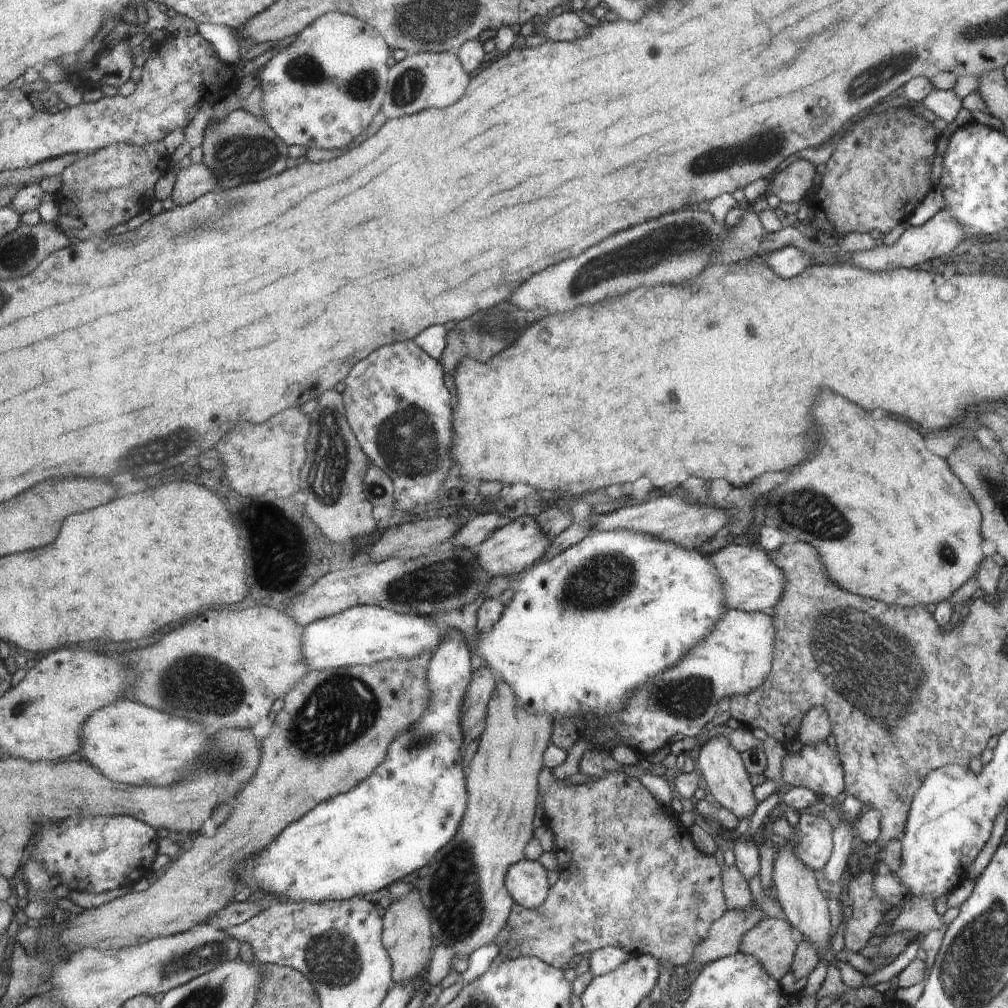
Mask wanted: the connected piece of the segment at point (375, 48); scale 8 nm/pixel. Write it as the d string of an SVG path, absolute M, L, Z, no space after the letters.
M328 12L303 31L290 46L280 49L260 72L265 121L290 147L346 148L370 126L387 93L390 50L382 36L362 20L340 12Z

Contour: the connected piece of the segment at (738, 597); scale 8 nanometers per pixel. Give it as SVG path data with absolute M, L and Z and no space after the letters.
M732 544L722 550L716 550L710 556L708 555L708 558L724 586L724 600L726 600L724 606L727 609L771 614L783 599L788 580L783 570L771 560L766 552L762 549L752 550L751 547Z

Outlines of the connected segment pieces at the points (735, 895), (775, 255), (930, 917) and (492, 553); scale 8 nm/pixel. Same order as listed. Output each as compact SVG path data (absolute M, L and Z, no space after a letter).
M735 864L724 866L722 880L728 911L738 910L740 912L740 910L746 910L754 904L749 882L738 872Z
M784 247L766 252L760 257L772 272L784 279L791 279L806 270L811 264L811 257L796 247Z
M912 896L910 900L902 903L900 915L890 926L886 936L896 932L910 930L916 933L928 934L931 930L944 927L943 916L935 912L935 903L926 896Z
M524 515L505 522L475 549L478 564L490 577L506 576L514 578L531 567L550 547L551 540L541 530L536 519Z

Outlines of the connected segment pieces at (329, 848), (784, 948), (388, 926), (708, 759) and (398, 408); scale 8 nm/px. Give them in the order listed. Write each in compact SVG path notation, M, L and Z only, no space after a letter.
M461 631L456 634L450 634L446 636L446 640L442 640L440 648L436 648L431 654L430 662L428 662L428 690L431 694L431 702L426 708L426 712L416 720L416 728L412 728L412 732L404 732L404 736L400 736L400 740L396 740L396 744L392 744L388 748L388 752L392 752L392 760L388 760L388 764L384 762L380 764L380 768L374 768L374 772L370 776L366 776L360 784L356 784L352 791L341 793L334 796L332 799L326 800L321 803L319 807L315 807L311 812L308 812L303 819L298 820L294 824L290 824L276 839L272 846L266 848L266 852L262 852L260 856L256 856L254 860L246 861L246 864L240 868L240 882L242 882L241 890L245 887L249 887L253 890L262 888L266 896L274 894L276 898L280 900L286 900L290 902L323 902L326 900L346 900L353 897L359 897L360 895L374 894L376 890L388 886L390 882L394 880L400 880L400 878L406 878L410 876L412 872L420 870L422 866L426 864L430 865L430 862L434 860L434 854L442 848L446 847L448 842L451 843L462 824L462 818L466 814L466 808L468 808L468 790L466 790L467 773L464 771L464 698L468 694L468 686L470 686L470 672L472 672L472 666L470 666L470 646L462 640L460 636Z
M762 918L744 934L740 952L754 956L774 980L781 980L791 971L796 953L792 928L785 918Z
M413 889L406 896L392 898L390 907L384 914L383 945L392 960L392 982L400 984L414 980L428 964L432 950L431 919L427 908L420 902L419 889Z
M718 736L712 738L698 746L700 756L696 763L696 769L704 777L704 782L710 794L722 805L723 808L730 810L740 820L742 818L752 818L754 808L756 808L756 800L752 794L752 784L750 778L746 774L746 766L743 765L743 758L736 748L730 744L730 740L726 736Z
M406 340L392 344L392 348L384 346L380 352L372 352L368 360L362 359L356 363L345 379L346 388L342 395L352 432L372 464L376 464L393 480L395 507L404 512L432 502L448 470L455 466L449 451L454 436L451 425L454 414L450 404L452 396L444 386L442 376L442 365L424 352L420 345Z

